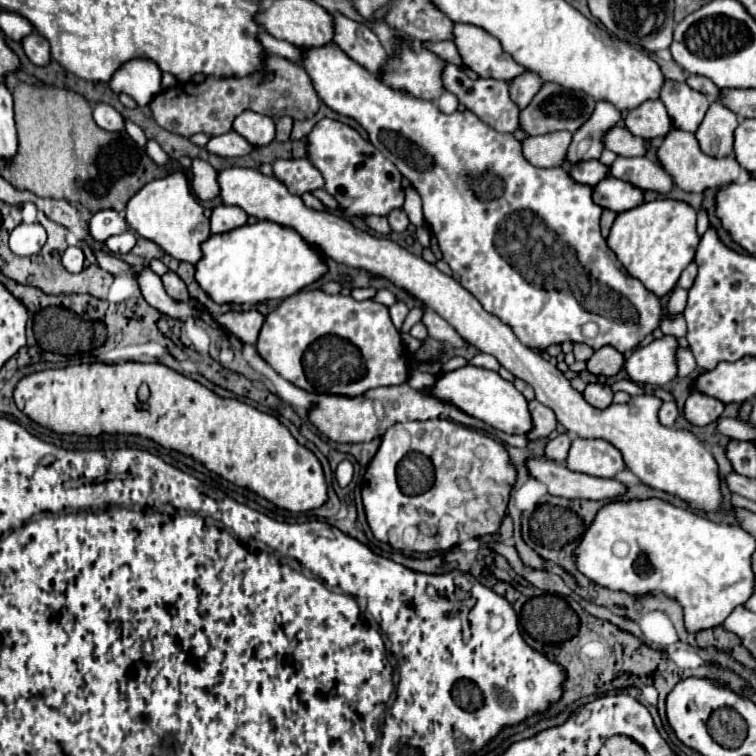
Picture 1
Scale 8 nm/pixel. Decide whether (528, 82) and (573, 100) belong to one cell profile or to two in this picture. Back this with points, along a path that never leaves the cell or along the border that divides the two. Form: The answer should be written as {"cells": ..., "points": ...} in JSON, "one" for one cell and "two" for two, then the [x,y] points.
{"cells":"two","points":[[520,110],[527,107],[533,100],[533,97],[542,87],[542,82]]}

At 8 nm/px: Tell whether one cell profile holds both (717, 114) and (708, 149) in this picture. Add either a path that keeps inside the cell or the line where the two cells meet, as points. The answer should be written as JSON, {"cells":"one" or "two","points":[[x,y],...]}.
{"cells":"one","points":[[704,132]]}

